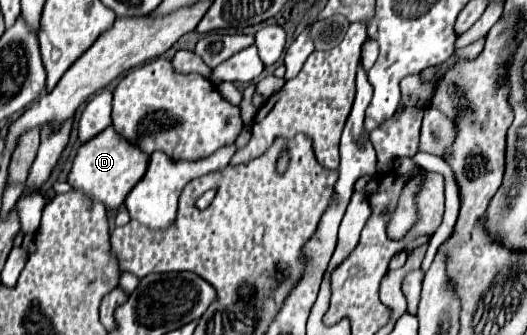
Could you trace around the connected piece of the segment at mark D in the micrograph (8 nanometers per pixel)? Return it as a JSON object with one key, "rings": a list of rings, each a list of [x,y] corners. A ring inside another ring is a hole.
{"rings":[[[107,127],[91,141],[81,145],[69,173],[69,183],[73,185],[73,189],[93,195],[93,199],[101,201],[107,209],[119,209],[123,205],[123,199],[127,197],[127,191],[131,191],[131,187],[135,187],[135,183],[143,179],[147,171],[147,159],[147,153],[139,151],[139,147],[133,147],[113,127]]]}

